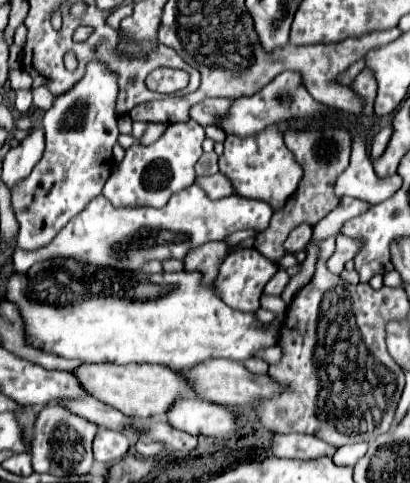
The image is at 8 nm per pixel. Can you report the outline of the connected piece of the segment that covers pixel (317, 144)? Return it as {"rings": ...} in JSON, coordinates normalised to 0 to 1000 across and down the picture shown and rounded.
{"rings":[[[805,263],[805,267],[776,267],[776,271],[702,267],[693,275],[693,296],[717,317],[732,346],[741,350],[741,371],[737,371],[727,395],[698,416],[698,424],[663,445],[659,470],[624,487],[620,511],[639,528],[663,536],[668,545],[678,545],[678,536],[698,524],[693,499],[717,470],[751,462],[751,458],[756,458],[756,466],[771,466],[780,453],[790,453],[805,437],[815,437],[824,429],[829,412],[815,404],[815,379],[820,379],[824,362],[849,346],[859,284],[854,284],[849,267],[839,267],[839,263]]]}

